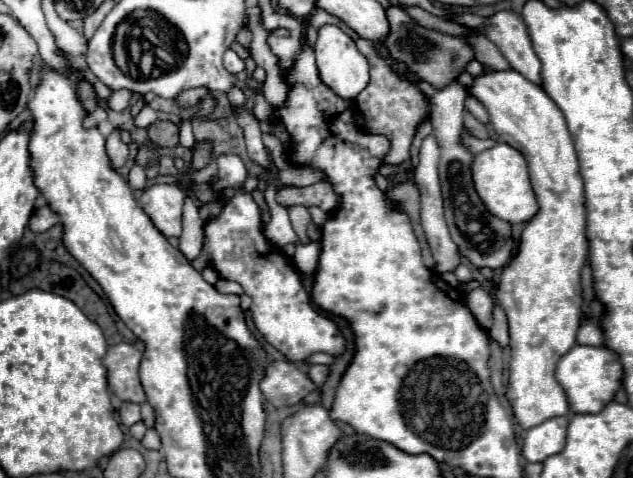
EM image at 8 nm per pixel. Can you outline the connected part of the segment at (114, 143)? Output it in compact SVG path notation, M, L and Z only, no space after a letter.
M113 128L113 132L107 136L107 156L109 156L109 162L115 170L121 170L125 166L125 162L129 160L129 144L125 144L121 140L121 128Z

